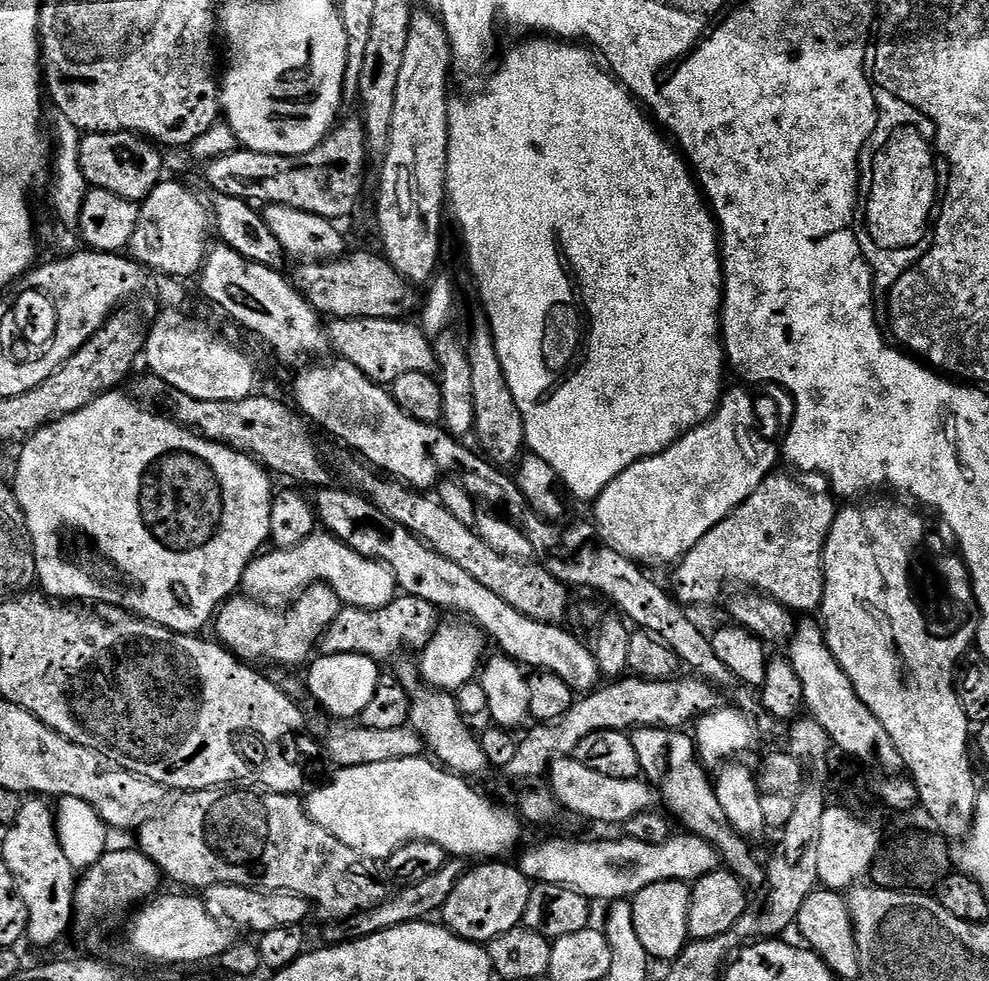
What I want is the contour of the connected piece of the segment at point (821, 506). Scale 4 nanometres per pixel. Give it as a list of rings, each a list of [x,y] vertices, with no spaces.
[[[781,470],[773,471],[733,510],[718,526],[714,526],[679,561],[676,580],[680,585],[674,591],[675,599],[685,606],[712,604],[724,592],[724,584],[737,584],[740,590],[755,590],[772,597],[796,614],[812,614],[824,602],[824,547],[830,526],[838,511],[838,504],[827,491],[811,492],[804,484],[787,476]]]

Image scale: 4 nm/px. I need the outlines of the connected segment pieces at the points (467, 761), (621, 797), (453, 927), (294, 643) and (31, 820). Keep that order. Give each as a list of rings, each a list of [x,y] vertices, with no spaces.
[[[415,667],[404,668],[398,672],[398,679],[411,693],[412,709],[408,715],[410,727],[423,737],[427,751],[449,772],[457,776],[473,778],[480,776],[484,771],[489,771],[490,765],[485,752],[480,745],[480,736],[472,733],[464,723],[466,717],[456,705],[453,693],[439,690],[427,690],[428,692],[416,692],[422,685],[422,677]]]
[[[561,756],[555,760],[548,767],[546,780],[549,780],[550,791],[563,809],[569,808],[576,815],[597,820],[600,824],[622,826],[638,814],[653,811],[658,804],[657,793],[643,779],[610,778],[610,774],[598,774],[598,770],[590,770],[590,766],[572,756]]]
[[[508,862],[477,863],[480,865],[469,867],[454,886],[454,894],[444,903],[442,920],[455,936],[473,942],[490,942],[511,928],[521,927],[533,885],[519,867],[512,865],[511,868],[504,863]]]
[[[312,584],[287,605],[285,612],[275,612],[267,603],[244,594],[236,594],[220,605],[215,617],[215,639],[233,656],[256,666],[281,664],[284,668],[307,665],[317,651],[320,638],[338,618],[342,607],[336,591],[329,584]]]
[[[44,798],[25,799],[16,820],[7,825],[5,832],[8,833],[4,836],[2,858],[16,880],[16,891],[28,908],[27,943],[48,948],[58,943],[73,923],[73,900],[78,881],[77,873],[70,862],[66,862],[66,854],[62,854],[58,842],[53,805]]]

